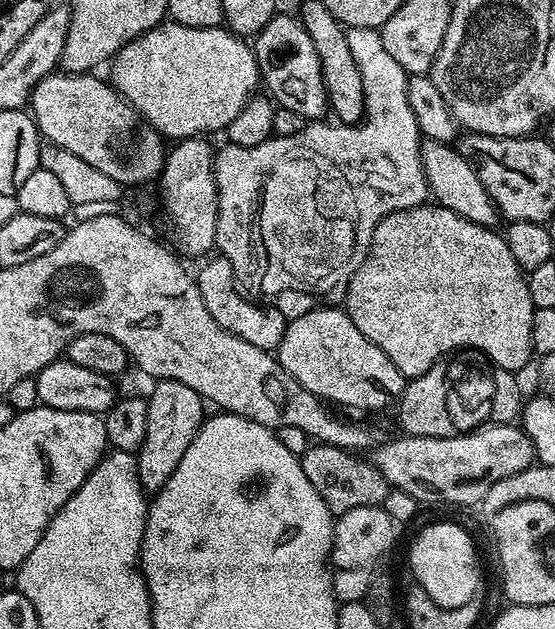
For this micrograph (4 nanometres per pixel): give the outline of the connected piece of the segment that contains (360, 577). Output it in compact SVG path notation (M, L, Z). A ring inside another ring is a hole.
M383 506L363 507L362 509L350 509L350 513L339 516L335 520L332 528L332 558L330 566L332 568L332 592L336 595L340 603L359 603L367 596L370 589L370 581L378 573L376 567L380 563L380 558L392 547L392 542L396 539L397 524L384 512Z

